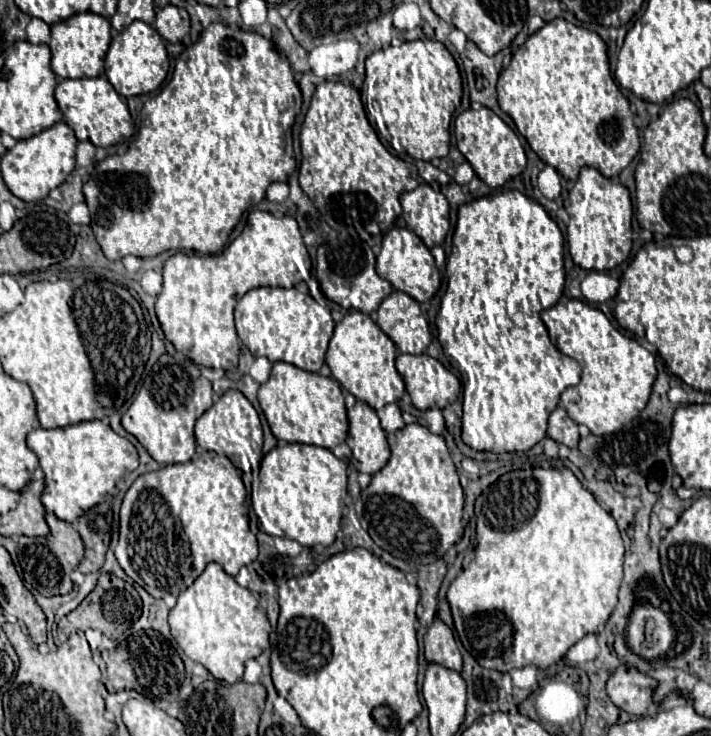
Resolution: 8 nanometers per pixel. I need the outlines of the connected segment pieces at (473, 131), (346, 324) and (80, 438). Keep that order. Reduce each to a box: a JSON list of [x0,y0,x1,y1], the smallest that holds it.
[[455,106,527,188],[327,312,405,410],[27,420,139,522]]

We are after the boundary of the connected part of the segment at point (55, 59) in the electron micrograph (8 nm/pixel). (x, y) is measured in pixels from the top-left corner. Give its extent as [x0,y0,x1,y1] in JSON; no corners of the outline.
[51,12,111,78]

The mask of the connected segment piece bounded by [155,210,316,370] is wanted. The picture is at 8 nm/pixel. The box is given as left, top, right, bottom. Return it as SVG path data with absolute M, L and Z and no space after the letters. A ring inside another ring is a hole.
M253 210L243 232L221 254L199 256L177 252L163 266L163 290L155 300L155 314L165 338L177 352L199 366L235 370L239 338L235 332L234 308L247 290L257 286L293 288L299 282L316 279L303 236L291 216L275 218L269 212Z

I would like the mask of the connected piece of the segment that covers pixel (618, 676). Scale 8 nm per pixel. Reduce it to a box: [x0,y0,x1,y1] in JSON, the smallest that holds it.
[607,664,659,716]

